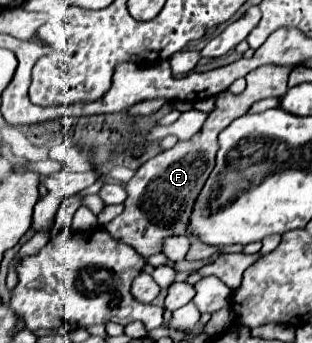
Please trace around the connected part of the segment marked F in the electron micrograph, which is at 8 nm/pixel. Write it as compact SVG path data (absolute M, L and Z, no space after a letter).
M263 66L253 70L247 76L247 88L241 94L221 92L215 96L215 108L205 120L199 134L195 134L187 142L177 142L173 148L163 150L155 158L141 164L135 172L135 176L125 184L127 200L125 210L117 218L113 218L105 228L125 244L133 246L139 254L145 258L155 256L163 252L163 242L171 236L191 236L189 234L189 218L193 204L209 178L213 166L215 166L215 154L217 154L217 136L219 132L231 124L231 120L239 118L249 110L253 102L259 102L263 98L279 98L287 92L287 72L291 68L283 66Z

